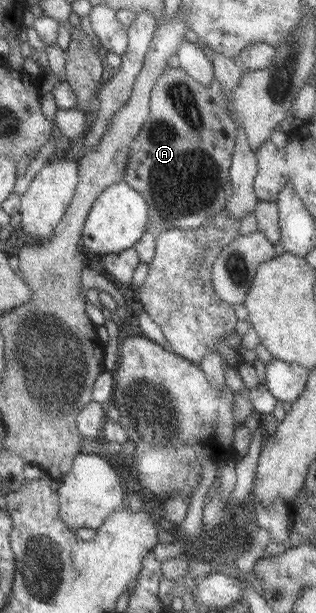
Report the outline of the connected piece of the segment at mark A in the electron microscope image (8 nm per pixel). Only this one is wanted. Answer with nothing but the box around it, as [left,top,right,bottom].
[122,67,236,237]

